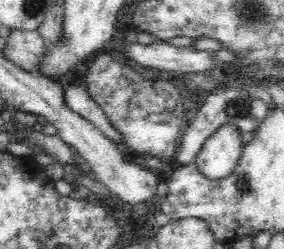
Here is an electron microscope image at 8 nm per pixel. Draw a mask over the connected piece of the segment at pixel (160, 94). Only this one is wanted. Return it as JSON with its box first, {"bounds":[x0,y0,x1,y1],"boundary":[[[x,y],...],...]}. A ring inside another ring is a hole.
{"bounds":[85,50,186,161],"boundary":[[[99,50],[89,64],[85,88],[124,138],[124,144],[141,154],[161,161],[178,155],[186,122],[184,97],[172,79],[146,78],[129,61],[120,61],[108,50]]]}

